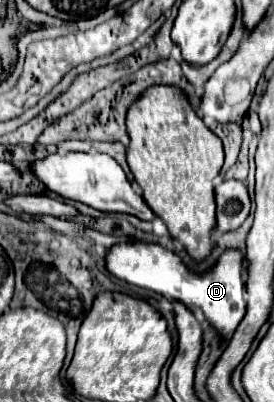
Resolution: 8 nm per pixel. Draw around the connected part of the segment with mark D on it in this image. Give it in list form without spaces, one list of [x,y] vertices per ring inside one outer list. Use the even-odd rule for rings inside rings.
[[[143,241],[115,245],[111,253],[105,255],[105,261],[109,273],[113,273],[117,279],[155,291],[167,299],[179,301],[189,309],[199,309],[203,313],[203,319],[215,329],[221,341],[229,341],[237,331],[239,323],[243,321],[243,317],[247,315],[241,249],[235,247],[225,249],[225,253],[215,261],[215,265],[203,273],[189,271],[177,253],[161,245],[143,243]]]

